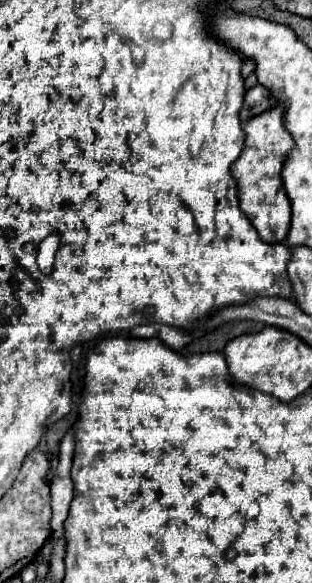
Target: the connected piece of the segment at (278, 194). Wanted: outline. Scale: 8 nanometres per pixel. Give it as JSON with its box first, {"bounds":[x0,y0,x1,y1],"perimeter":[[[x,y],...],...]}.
{"bounds":[231,105,295,243],"perimeter":[[[277,105],[243,123],[245,149],[237,159],[237,165],[231,167],[233,177],[239,185],[241,211],[247,215],[265,243],[281,243],[287,237],[291,223],[291,203],[283,187],[281,169],[295,143],[291,133],[283,125],[283,113],[285,109]]]}

